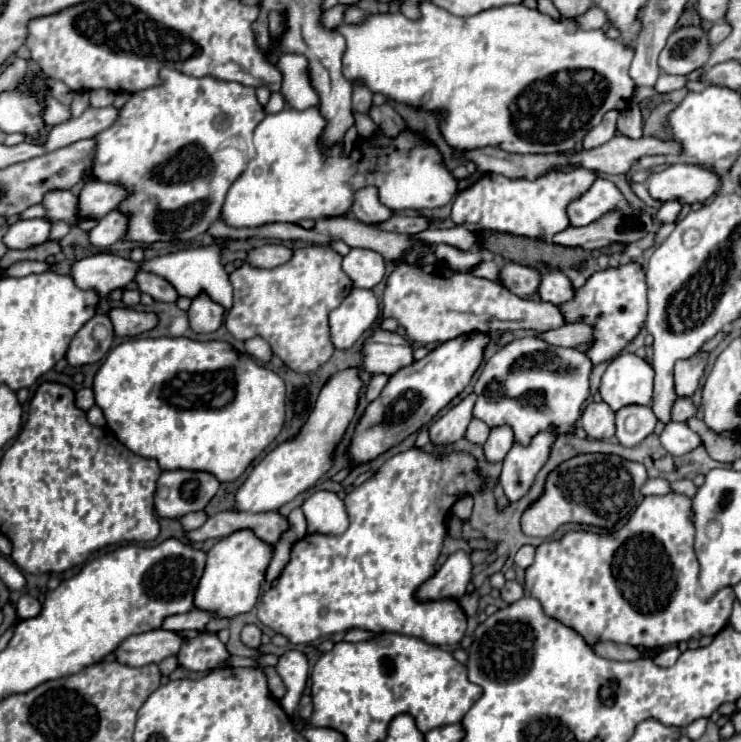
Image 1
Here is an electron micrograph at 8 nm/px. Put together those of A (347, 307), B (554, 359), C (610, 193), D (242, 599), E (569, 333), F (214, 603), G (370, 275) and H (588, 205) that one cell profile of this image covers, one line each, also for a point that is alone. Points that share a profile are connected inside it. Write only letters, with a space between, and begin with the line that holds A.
A
B
C H
D F
E
G

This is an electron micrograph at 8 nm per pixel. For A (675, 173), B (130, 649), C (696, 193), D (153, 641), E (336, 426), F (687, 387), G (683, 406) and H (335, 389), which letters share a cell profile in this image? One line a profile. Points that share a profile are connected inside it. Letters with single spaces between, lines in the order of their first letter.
A C
B D
E H
F
G

